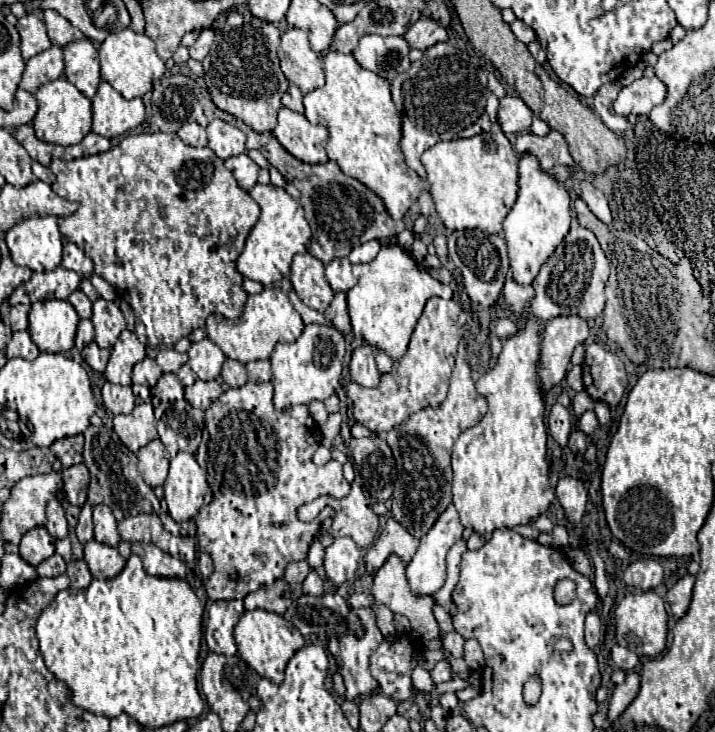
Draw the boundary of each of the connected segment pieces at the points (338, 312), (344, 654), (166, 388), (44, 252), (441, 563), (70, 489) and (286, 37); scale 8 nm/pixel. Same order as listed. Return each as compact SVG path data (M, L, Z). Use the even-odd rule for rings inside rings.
M335 292L333 302L329 304L329 308L325 310L325 318L343 334L351 332L351 320L349 320L349 312L347 312L347 296L345 292Z
M371 608L355 610L365 624L365 636L361 640L353 636L343 636L337 640L329 640L329 652L333 654L335 662L339 664L339 672L343 674L347 694L345 700L359 700L365 694L371 694L379 688L369 672L369 656L381 644L383 636L375 624L375 614Z
M163 374L157 382L157 390L163 402L169 402L169 400L173 402L183 398L183 386L175 374Z
M29 216L5 232L5 242L17 266L49 272L61 262L61 232L55 216Z
M449 506L437 520L437 524L427 532L425 538L421 538L417 554L413 556L411 564L405 570L409 588L415 596L435 596L441 586L445 584L445 556L449 552L449 548L455 544L455 540L459 540L463 534L463 524L459 522L457 510L453 506Z
M75 464L71 468L63 468L63 492L69 504L83 506L87 500L87 484L89 484L89 470L85 464Z
M289 28L281 36L279 60L287 80L299 86L303 94L325 84L323 60L309 48L305 30Z

